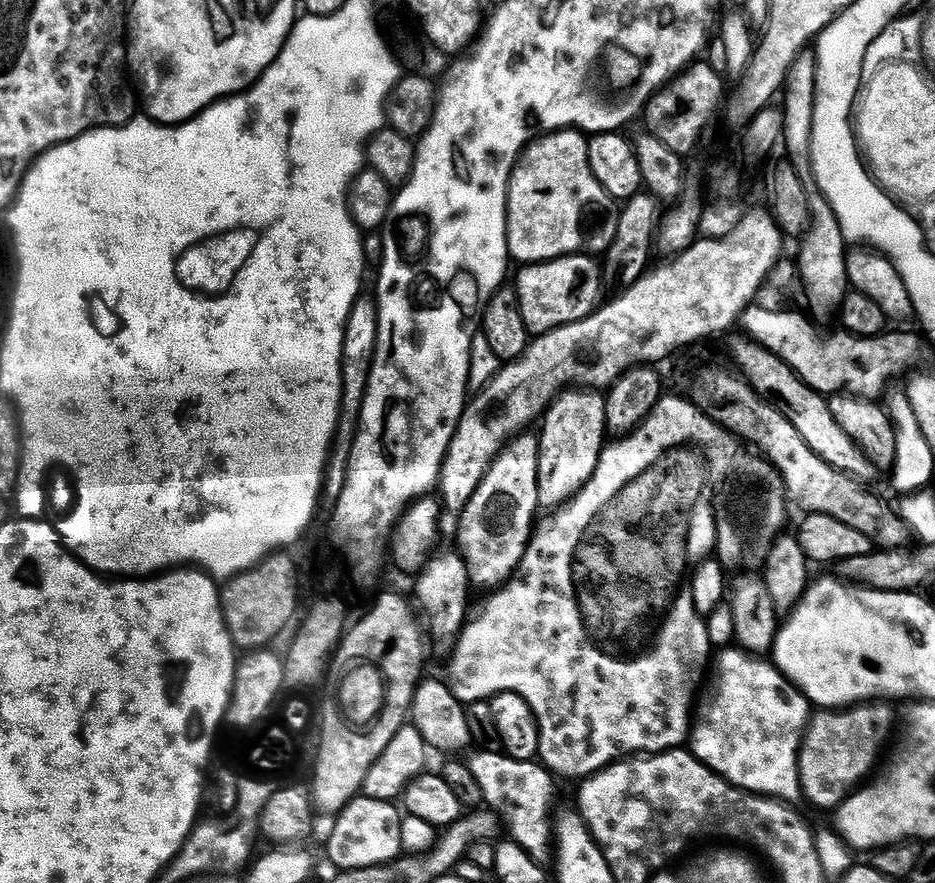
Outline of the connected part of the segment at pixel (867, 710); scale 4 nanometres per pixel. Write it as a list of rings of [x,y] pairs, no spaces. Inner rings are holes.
[[[865,702],[843,710],[820,710],[809,719],[800,746],[803,799],[820,808],[839,809],[873,775],[871,772],[875,770],[896,724],[896,716],[888,704],[891,703]]]

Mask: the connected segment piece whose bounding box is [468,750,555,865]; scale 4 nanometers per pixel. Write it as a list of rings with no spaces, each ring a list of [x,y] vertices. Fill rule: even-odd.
[[[498,750],[480,752],[469,757],[468,763],[482,789],[485,805],[500,817],[503,827],[509,830],[509,837],[523,846],[538,863],[551,863],[554,858],[554,832],[547,816],[554,798],[553,775],[541,763],[514,760]]]

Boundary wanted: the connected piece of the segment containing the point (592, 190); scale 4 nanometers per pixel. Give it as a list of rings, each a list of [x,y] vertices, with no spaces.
[[[565,130],[563,132],[553,132],[551,134],[543,135],[541,138],[534,140],[528,145],[524,150],[524,155],[516,161],[516,168],[512,171],[512,178],[508,181],[508,255],[513,261],[517,260],[517,265],[527,266],[529,264],[545,264],[548,260],[557,260],[559,256],[575,256],[577,254],[583,253],[585,250],[592,250],[588,248],[600,247],[601,250],[607,249],[609,244],[615,238],[615,232],[618,230],[619,226],[619,215],[618,215],[618,204],[617,201],[613,200],[611,196],[608,195],[608,191],[601,186],[598,182],[598,178],[594,178],[594,174],[590,170],[590,158],[588,157],[588,140],[586,139],[585,133],[579,130]]]

